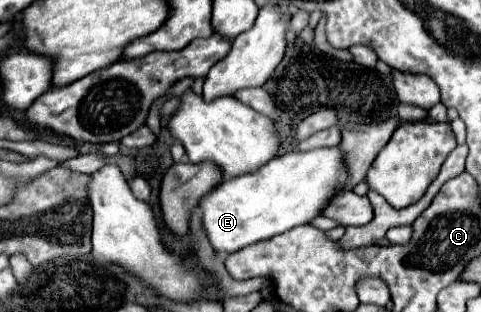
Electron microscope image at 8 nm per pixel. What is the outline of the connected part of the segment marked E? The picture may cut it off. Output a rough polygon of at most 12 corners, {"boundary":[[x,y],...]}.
{"boundary":[[341,147],[291,151],[199,203],[215,251],[305,225],[345,191]]}

